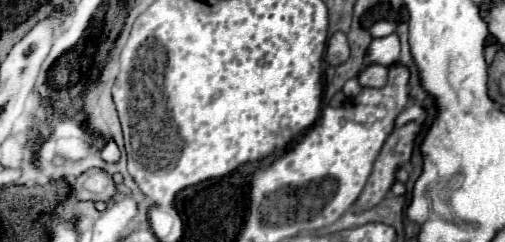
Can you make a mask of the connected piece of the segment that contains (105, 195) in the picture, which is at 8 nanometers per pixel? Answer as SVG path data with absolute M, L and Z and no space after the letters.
M92 168L84 172L74 184L72 184L72 198L78 200L92 200L92 202L110 202L112 194L112 176L104 170Z

